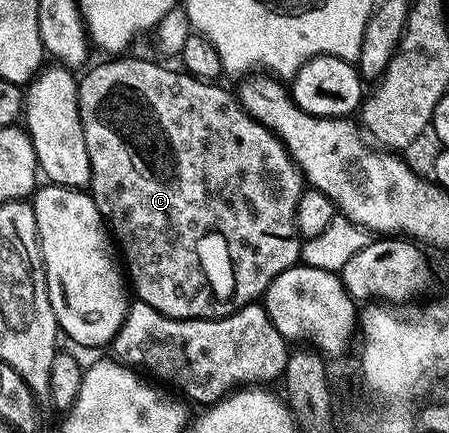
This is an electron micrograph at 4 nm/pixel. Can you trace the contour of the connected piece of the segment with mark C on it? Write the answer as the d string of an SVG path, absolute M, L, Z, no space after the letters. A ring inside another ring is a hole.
M118 55L113 59L102 59L106 61L100 62L99 65L92 66L91 64L85 70L87 73L77 78L78 117L82 120L84 143L88 143L88 159L90 160L88 192L93 197L103 221L106 222L120 250L120 257L122 253L121 260L124 262L133 296L137 300L148 303L148 307L160 311L166 317L174 317L177 321L225 317L227 313L235 313L246 305L255 304L265 294L272 279L276 279L276 275L299 264L303 238L296 228L296 211L304 192L303 175L298 169L298 164L290 158L290 152L283 147L282 140L268 127L258 122L255 117L251 117L242 108L242 104L238 102L237 96L231 90L229 93L228 90L221 89L218 83L202 80L178 69L177 73L176 70L169 69L166 65L145 61L142 57L130 56ZM246 145L259 145L262 148L262 178L259 179L258 185L238 185L242 181L242 165L238 162L238 156L245 151ZM225 213L226 233L221 233L218 230L217 217L222 217Z

